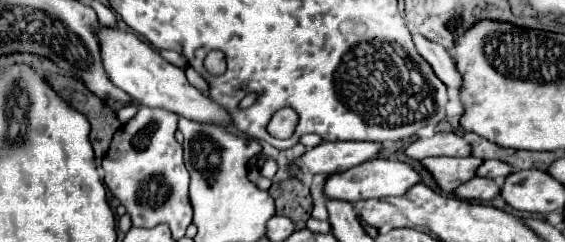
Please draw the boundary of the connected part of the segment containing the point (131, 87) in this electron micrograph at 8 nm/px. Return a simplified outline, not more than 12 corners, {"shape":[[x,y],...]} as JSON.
{"shape":[[95,29],[111,83],[145,107],[229,125],[135,33]]}

